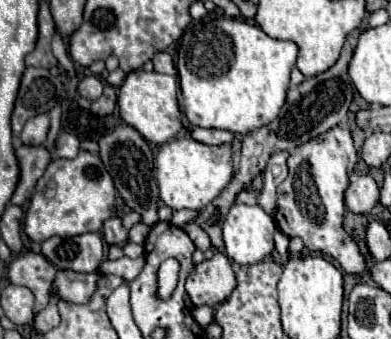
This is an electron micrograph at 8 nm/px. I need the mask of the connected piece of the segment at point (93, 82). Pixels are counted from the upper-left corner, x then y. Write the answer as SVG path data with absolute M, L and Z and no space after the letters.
M89 75L89 77L85 77L85 79L79 81L77 93L79 93L83 99L87 99L87 101L95 101L95 99L103 93L103 83L99 81L99 77Z

